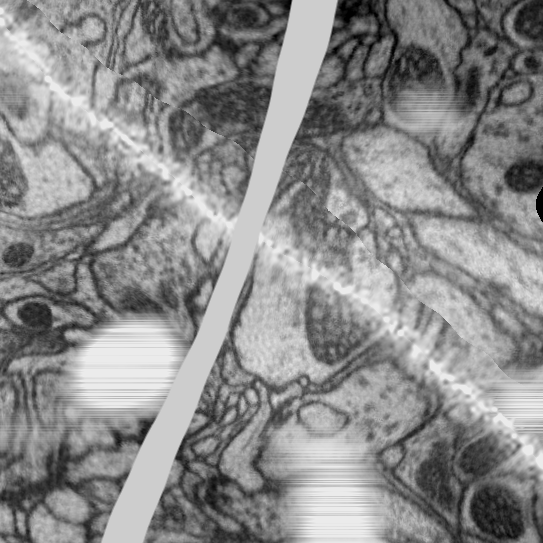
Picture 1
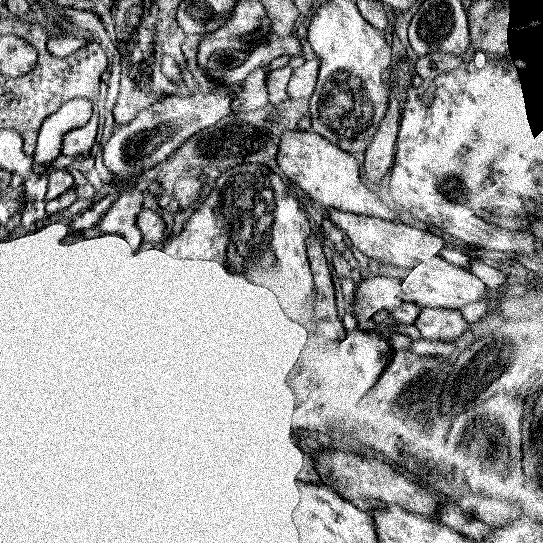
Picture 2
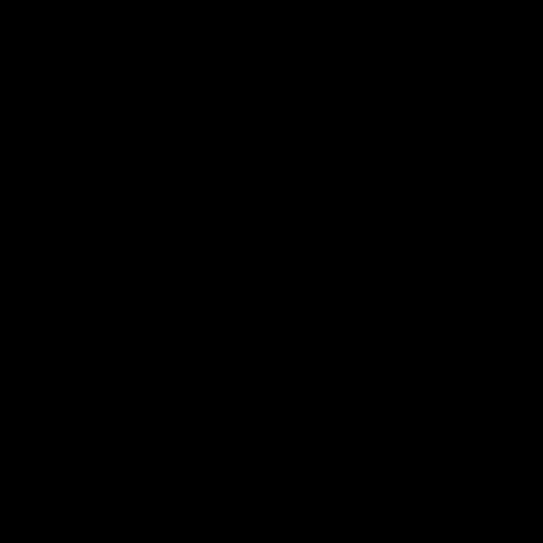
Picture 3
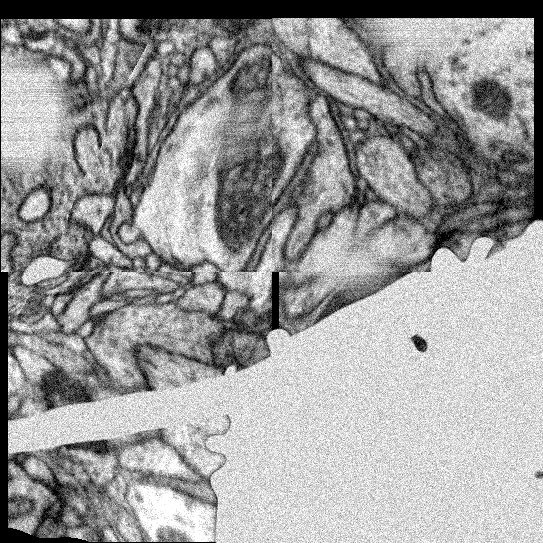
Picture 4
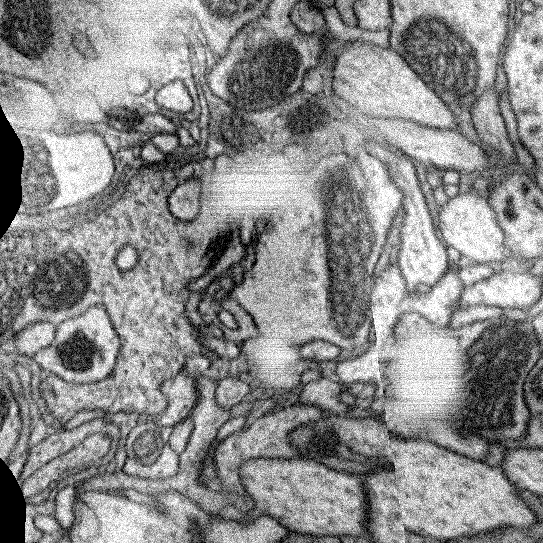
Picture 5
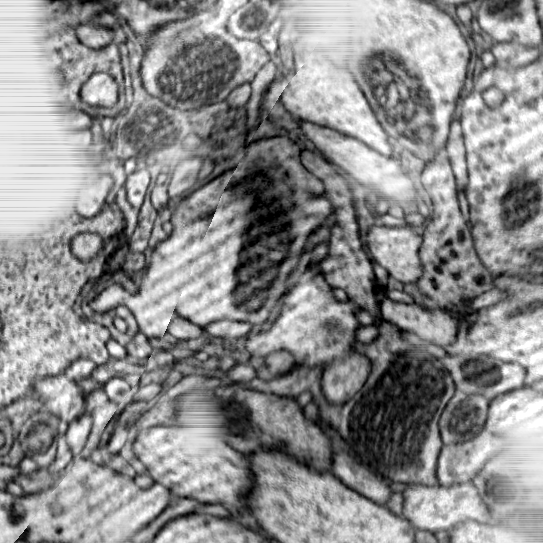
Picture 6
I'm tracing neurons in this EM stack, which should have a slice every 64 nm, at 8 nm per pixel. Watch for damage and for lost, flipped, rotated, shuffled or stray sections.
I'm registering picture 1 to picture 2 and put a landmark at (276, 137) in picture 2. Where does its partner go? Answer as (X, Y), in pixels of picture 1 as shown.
(336, 123)

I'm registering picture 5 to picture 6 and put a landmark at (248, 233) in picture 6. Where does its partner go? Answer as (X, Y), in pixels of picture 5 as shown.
(335, 259)

